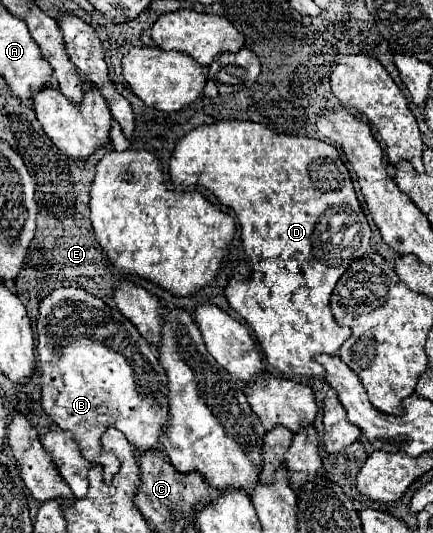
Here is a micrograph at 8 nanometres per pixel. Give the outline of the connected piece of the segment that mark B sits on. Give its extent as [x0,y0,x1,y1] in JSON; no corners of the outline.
[37,288,167,482]

